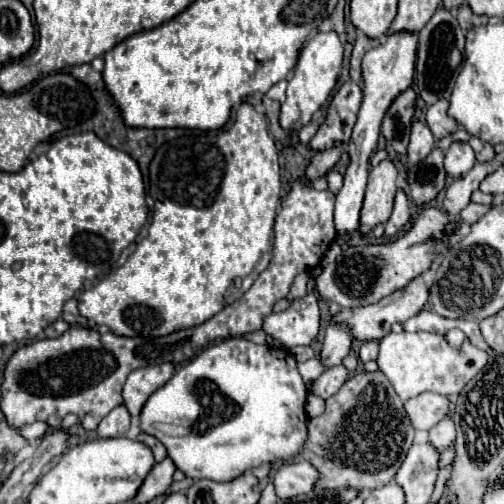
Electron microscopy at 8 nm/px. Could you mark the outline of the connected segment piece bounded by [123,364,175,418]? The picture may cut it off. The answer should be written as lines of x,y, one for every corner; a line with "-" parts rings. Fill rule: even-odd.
159,364
159,366
147,366
133,370
123,386
123,400
131,416
139,416
147,398
165,386
169,378
173,376
173,364

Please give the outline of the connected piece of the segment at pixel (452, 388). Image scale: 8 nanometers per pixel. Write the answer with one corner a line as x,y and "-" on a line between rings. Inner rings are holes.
391,332
379,340
379,370
391,380
401,400
419,396
421,392
437,392
443,396
457,396
465,384
477,376
487,364
487,352
475,348
469,338
459,348
453,348
445,336
433,332

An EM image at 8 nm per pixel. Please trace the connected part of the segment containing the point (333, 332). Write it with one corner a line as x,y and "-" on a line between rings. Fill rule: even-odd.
341,322
329,324
327,334
325,334
325,342
323,342
323,350
319,354
323,364
329,368
341,364
341,360
351,350
351,340
353,340
353,336
351,336
347,324
341,324

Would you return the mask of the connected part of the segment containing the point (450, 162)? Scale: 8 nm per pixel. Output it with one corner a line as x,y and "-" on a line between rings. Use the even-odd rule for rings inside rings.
453,142
445,152
445,170
449,176
459,178
463,172
469,172
475,164
475,152
469,142

